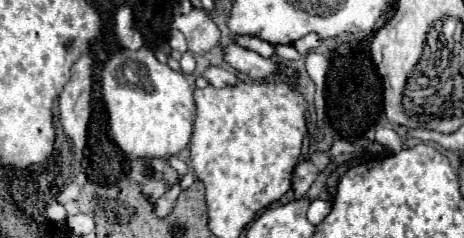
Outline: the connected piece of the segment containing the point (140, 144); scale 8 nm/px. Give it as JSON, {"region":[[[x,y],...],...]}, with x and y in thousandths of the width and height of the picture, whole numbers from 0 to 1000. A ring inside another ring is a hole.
{"region":[[[310,193],[310,202],[293,210],[293,218],[284,218],[284,210],[259,210],[254,227],[246,227],[246,235],[228,261],[228,277],[224,277],[224,294],[220,294],[220,403],[224,403],[224,429],[228,429],[228,454],[233,454],[241,588],[246,588],[246,605],[263,630],[267,655],[276,655],[276,664],[362,664],[362,655],[379,655],[384,639],[392,639],[392,630],[405,622],[409,580],[414,580],[418,496],[422,496],[422,437],[418,437],[418,412],[414,412],[414,370],[409,370],[409,353],[401,345],[401,328],[397,328],[392,303],[371,294],[362,269],[345,269],[323,202]]]}

